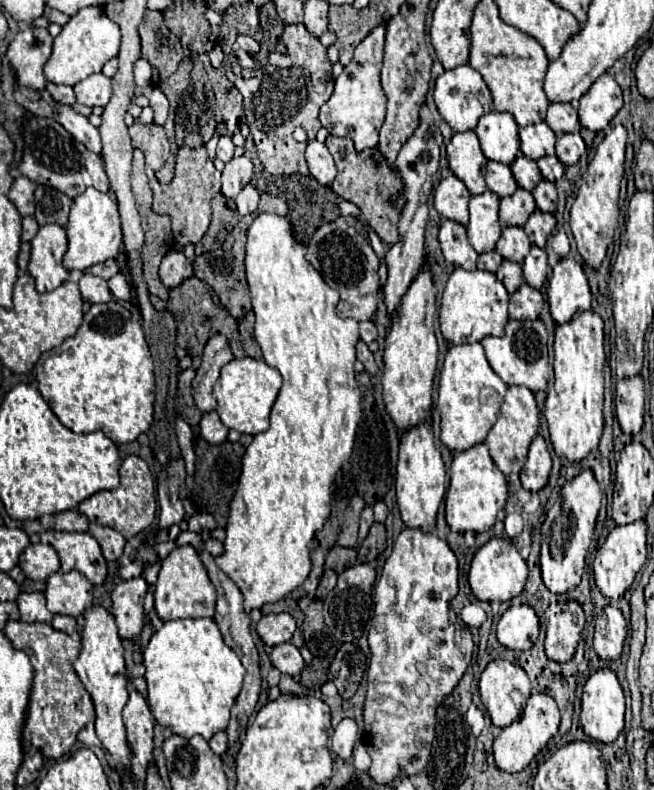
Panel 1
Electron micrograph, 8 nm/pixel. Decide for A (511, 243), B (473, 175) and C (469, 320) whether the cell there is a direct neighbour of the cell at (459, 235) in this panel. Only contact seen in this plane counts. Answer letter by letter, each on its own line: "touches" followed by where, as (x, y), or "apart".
A: apart
B: apart
C: touches (465, 268)

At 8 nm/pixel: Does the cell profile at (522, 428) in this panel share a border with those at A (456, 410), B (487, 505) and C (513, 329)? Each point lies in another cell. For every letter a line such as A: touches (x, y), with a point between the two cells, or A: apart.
A: touches (497, 415)
B: touches (493, 460)
C: touches (523, 386)

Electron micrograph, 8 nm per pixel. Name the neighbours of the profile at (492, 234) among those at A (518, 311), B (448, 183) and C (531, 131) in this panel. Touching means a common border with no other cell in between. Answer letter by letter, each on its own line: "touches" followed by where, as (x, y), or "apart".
A: apart
B: touches (468, 210)
C: apart

